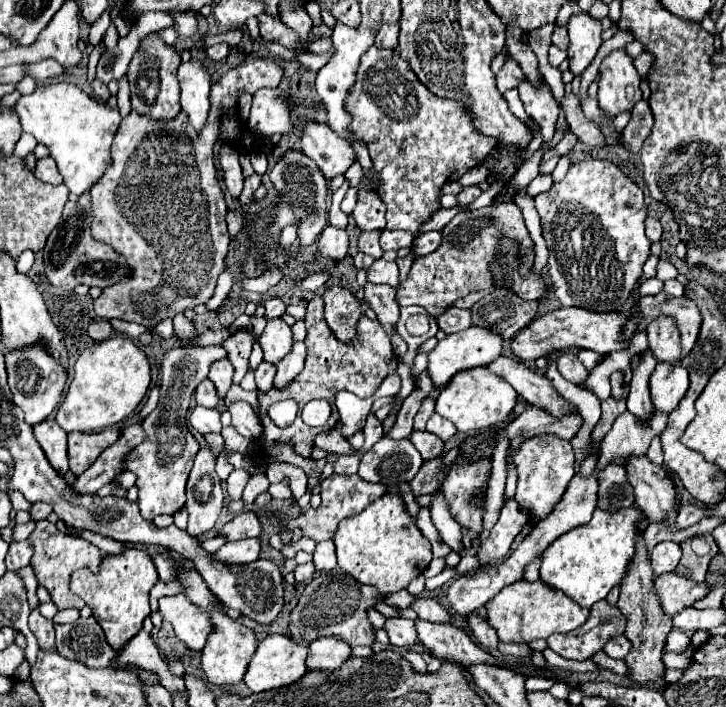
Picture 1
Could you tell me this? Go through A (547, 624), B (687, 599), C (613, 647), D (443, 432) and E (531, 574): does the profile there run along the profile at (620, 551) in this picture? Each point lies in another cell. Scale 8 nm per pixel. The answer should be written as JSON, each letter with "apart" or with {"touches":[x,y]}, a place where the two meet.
{"A":{"touches":[564,594]},"B":"apart","C":"apart","D":"apart","E":{"touches":[539,566]}}

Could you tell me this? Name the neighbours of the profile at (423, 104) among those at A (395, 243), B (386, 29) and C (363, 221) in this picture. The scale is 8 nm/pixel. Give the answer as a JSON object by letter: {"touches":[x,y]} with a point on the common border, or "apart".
{"A":{"touches":[402,230]},"B":{"touches":[384,47]},"C":{"touches":[380,200]}}

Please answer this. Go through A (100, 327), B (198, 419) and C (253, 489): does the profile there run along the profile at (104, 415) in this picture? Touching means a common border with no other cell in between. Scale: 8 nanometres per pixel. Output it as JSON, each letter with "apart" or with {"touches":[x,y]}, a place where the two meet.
{"A":{"touches":[106,338]},"B":"apart","C":"apart"}

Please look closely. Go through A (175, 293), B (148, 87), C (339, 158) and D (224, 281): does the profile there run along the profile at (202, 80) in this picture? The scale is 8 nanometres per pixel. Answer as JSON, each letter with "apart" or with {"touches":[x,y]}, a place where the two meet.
{"A":{"touches":[207,114]},"B":{"touches":[179,87]},"C":"apart","D":"apart"}

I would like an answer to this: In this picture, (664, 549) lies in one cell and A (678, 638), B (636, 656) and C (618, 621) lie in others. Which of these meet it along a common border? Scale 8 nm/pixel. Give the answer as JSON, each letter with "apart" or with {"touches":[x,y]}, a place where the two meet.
{"A":"apart","B":{"touches":[651,566]},"C":"apart"}

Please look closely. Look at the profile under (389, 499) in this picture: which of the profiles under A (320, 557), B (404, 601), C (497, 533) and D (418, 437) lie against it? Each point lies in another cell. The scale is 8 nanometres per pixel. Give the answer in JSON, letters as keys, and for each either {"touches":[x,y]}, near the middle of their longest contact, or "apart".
{"A":{"touches":[335,553]},"B":{"touches":[395,591]},"C":"apart","D":"apart"}

